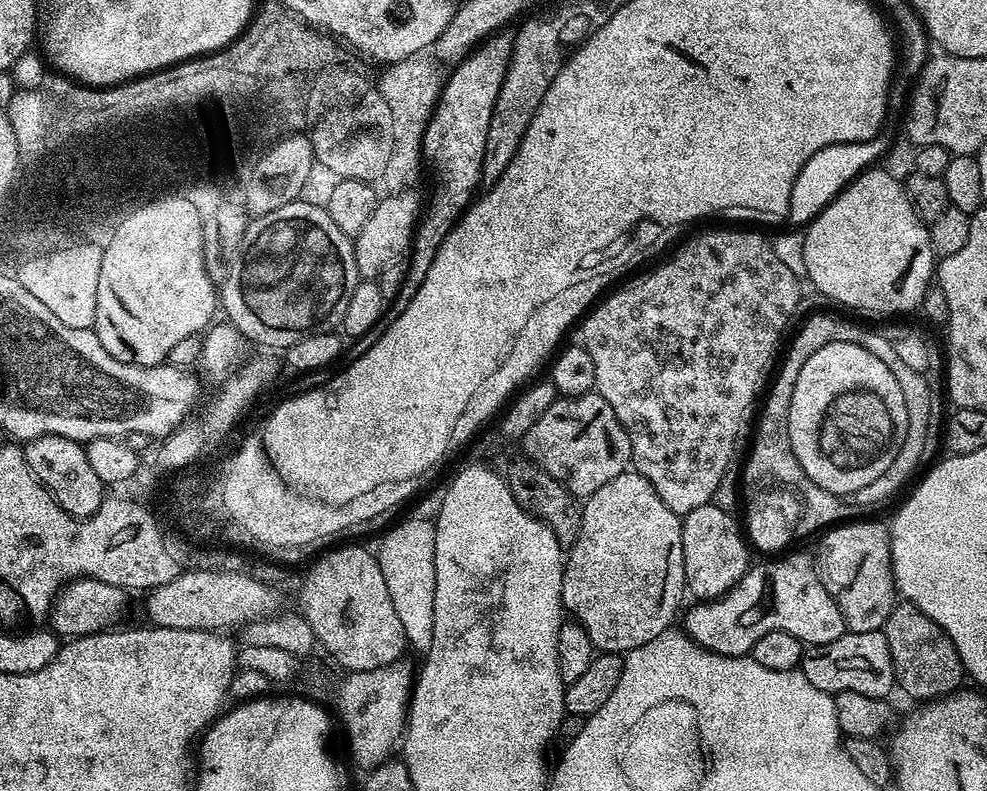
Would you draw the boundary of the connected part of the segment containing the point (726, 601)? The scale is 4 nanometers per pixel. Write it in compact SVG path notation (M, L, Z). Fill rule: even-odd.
M788 555L765 559L765 564L753 563L725 596L693 603L693 608L683 613L686 635L705 652L719 656L749 655L754 642L774 630L794 634L805 646L829 644L843 636L843 621L830 621L832 599L818 578L813 557Z

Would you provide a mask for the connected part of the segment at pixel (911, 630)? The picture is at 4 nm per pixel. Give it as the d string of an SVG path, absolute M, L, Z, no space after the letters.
M900 602L893 607L882 629L890 646L890 658L896 671L896 684L916 702L927 702L951 696L966 680L964 663L950 638L922 610Z

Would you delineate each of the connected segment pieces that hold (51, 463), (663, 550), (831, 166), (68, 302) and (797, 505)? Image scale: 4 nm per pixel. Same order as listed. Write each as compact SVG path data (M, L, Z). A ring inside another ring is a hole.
M43 436L27 441L23 445L24 457L30 470L40 484L66 510L66 514L77 520L86 520L102 506L106 498L106 485L90 467L87 447L81 441L61 436Z
M629 470L610 478L606 486L594 490L580 510L580 533L567 549L562 574L562 602L565 613L581 624L597 653L627 654L646 646L650 638L669 631L672 619L681 611L680 599L686 596L682 558L682 520L638 471Z
M879 136L866 143L831 144L812 155L799 171L798 178L792 182L787 214L789 221L796 223L793 225L802 226L814 220L833 197L839 195L861 172L873 165L870 163L887 150L888 142L885 138Z
M79 246L68 247L53 254L52 258L33 259L30 262L30 272L18 274L17 280L38 302L42 302L42 306L49 307L66 326L74 329L92 328L97 318L98 277L103 257L100 252L80 254ZM68 270L74 270L74 278Z
M794 450L789 452L776 452L776 460L766 460L760 462L758 458L758 466L754 466L754 454L764 454L764 452L747 453L746 459L742 464L742 512L748 515L748 528L746 524L746 536L750 541L751 547L756 548L760 552L768 552L764 554L780 554L785 551L787 544L792 544L795 540L804 540L811 537L808 528L812 528L816 533L821 530L816 524L820 525L822 530L829 526L835 525L836 511L839 510L842 504L841 497L822 490L822 486L818 486L814 482L810 482L810 478L806 478L806 470L802 470L802 466L798 466L798 458L794 458Z

